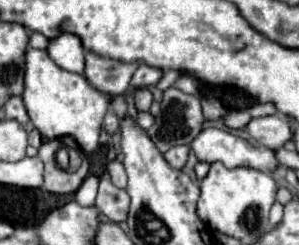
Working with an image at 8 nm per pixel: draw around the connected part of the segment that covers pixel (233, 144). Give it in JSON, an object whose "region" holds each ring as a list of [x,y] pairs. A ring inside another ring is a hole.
{"region":[[[202,129],[200,135],[190,143],[198,161],[222,161],[226,167],[250,167],[272,175],[280,161],[274,149],[254,147],[242,137],[236,137],[224,129]]]}

